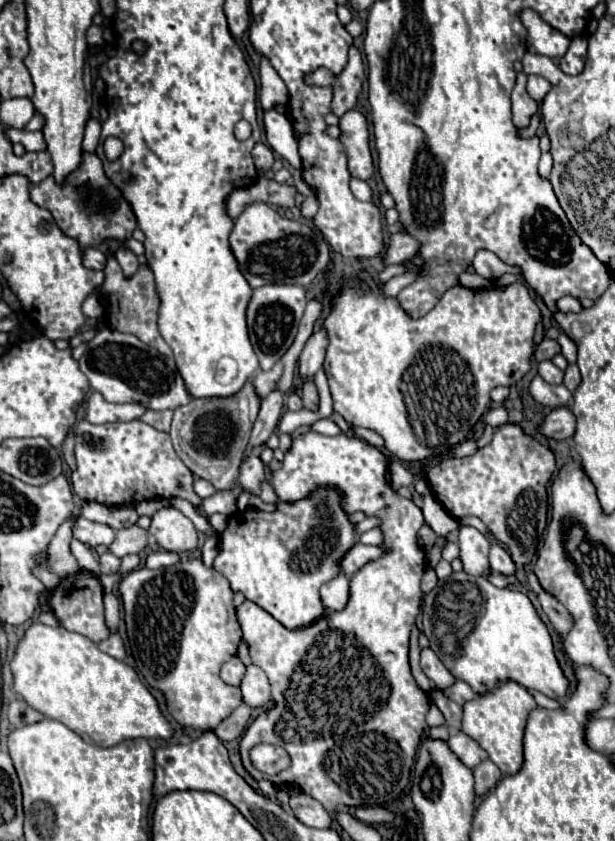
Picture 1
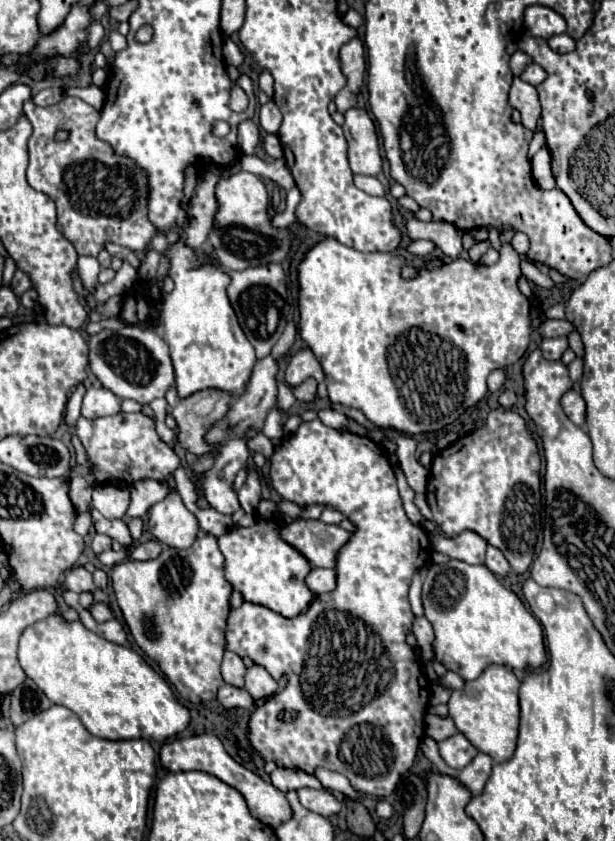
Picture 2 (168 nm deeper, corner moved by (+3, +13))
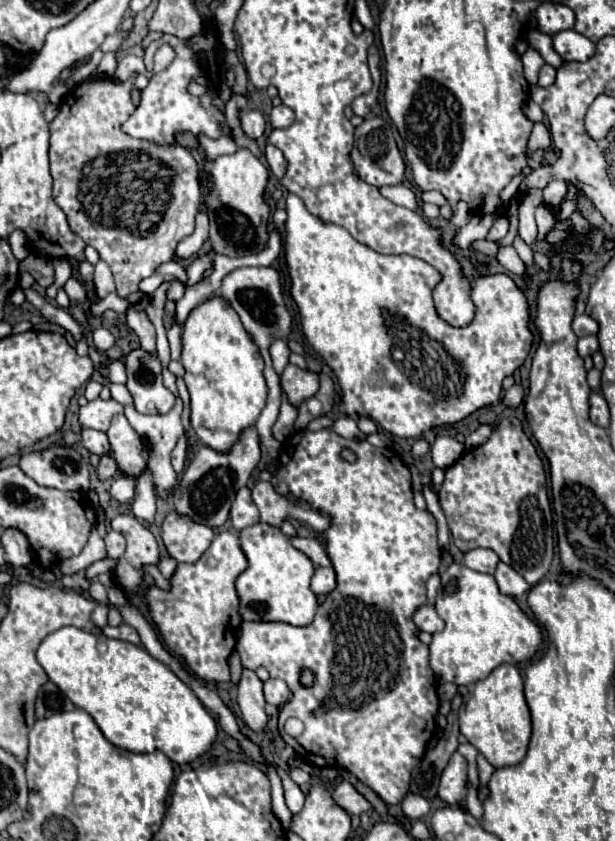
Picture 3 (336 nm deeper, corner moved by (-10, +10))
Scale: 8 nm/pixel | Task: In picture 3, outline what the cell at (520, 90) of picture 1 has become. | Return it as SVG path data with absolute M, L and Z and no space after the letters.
M536 123L534 131L530 135L530 153L536 151L536 149L550 151L550 133L548 133L548 129L546 129L544 123Z

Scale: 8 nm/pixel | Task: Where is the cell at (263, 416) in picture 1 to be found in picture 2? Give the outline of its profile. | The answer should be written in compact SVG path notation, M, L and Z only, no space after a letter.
M247 438L231 440L219 450L219 456L213 468L205 474L203 492L207 502L217 512L231 516L235 510L239 510L239 500L233 488L233 480L235 480L235 474L247 466L247 460L249 460Z

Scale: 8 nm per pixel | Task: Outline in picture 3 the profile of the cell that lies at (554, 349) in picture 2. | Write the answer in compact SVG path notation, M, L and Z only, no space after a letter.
M588 335L588 337L578 339L578 355L580 355L580 357L592 355L596 349L598 349L598 339L596 339L596 335Z

